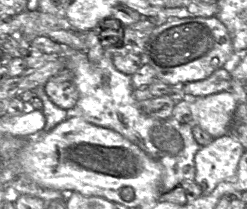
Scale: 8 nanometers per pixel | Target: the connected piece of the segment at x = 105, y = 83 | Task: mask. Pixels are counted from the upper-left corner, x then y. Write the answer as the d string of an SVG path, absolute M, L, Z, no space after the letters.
M65 49L64 53L66 66L74 73L73 83L78 91L78 100L75 107L68 111L55 105L43 87L35 88L33 92L43 102L42 112L46 118L45 126L39 134L49 132L70 114L81 116L87 122L118 132L160 163L163 191L168 191L183 181L195 181L194 157L201 146L194 139L192 124L182 124L171 118L153 118L141 111L133 96L135 88L131 76L116 69L112 56L105 54L99 61L92 62L83 51Z

